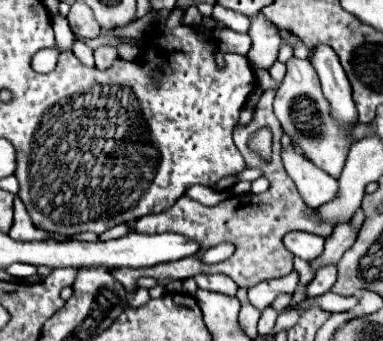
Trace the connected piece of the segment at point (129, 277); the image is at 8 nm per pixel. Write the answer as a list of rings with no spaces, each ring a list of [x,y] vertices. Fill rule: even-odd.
[[[268,90],[261,95],[254,112],[254,120],[240,128],[234,128],[234,144],[238,146],[241,154],[244,154],[244,160],[250,168],[260,168],[264,172],[264,176],[270,180],[270,188],[264,194],[244,194],[244,196],[232,196],[226,202],[208,208],[204,204],[198,204],[196,200],[190,200],[188,196],[182,196],[168,212],[160,212],[160,214],[150,214],[150,216],[142,216],[140,220],[136,220],[134,228],[136,232],[144,232],[144,234],[160,234],[160,232],[178,232],[186,238],[194,238],[200,242],[200,252],[196,256],[178,260],[178,262],[168,262],[168,264],[158,264],[152,268],[144,268],[144,270],[126,270],[126,268],[116,268],[112,270],[114,278],[128,290],[134,292],[136,280],[142,276],[152,276],[152,278],[170,278],[170,280],[186,280],[192,278],[196,274],[226,274],[230,276],[238,286],[250,288],[262,280],[270,280],[270,278],[282,278],[286,274],[292,272],[292,262],[294,256],[284,248],[282,238],[286,232],[290,230],[302,230],[302,232],[312,232],[318,234],[322,238],[332,236],[334,232],[334,224],[322,224],[322,220],[318,220],[318,216],[314,216],[314,208],[306,206],[306,202],[302,200],[300,192],[296,190],[296,184],[290,180],[290,176],[286,176],[286,170],[282,168],[282,158],[280,158],[280,124],[278,118],[274,116],[273,110],[274,90]],[[265,127],[272,128],[274,134],[274,148],[272,148],[272,158],[270,162],[264,162],[254,150],[250,149],[248,140],[255,131]],[[222,242],[232,242],[236,244],[236,252],[220,264],[214,266],[204,266],[200,264],[200,256],[204,250],[218,246]]]

